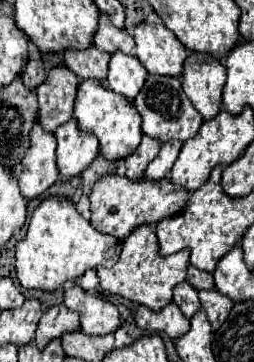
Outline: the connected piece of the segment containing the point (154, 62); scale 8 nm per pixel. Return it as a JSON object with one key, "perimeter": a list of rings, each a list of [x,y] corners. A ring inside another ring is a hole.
{"perimeter":[[[140,23],[134,31],[134,41],[134,57],[142,61],[150,75],[182,75],[182,65],[188,57],[188,51],[162,23]]]}

